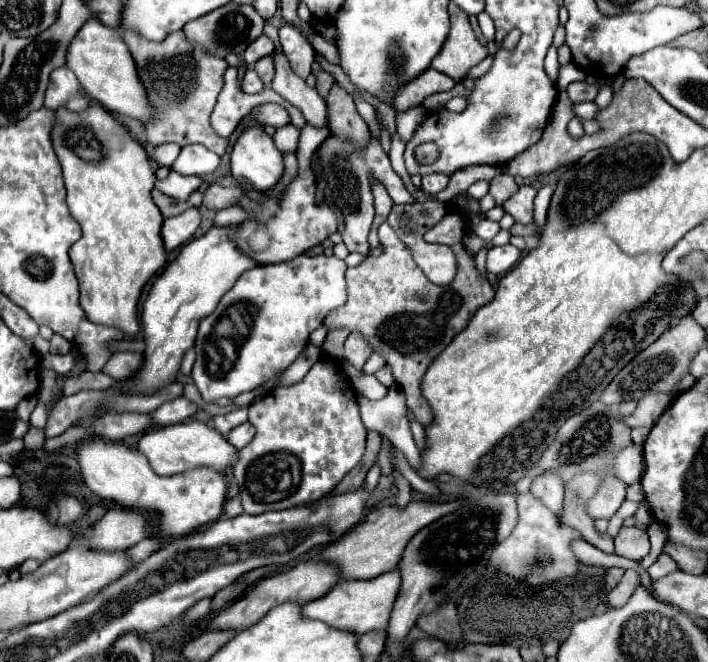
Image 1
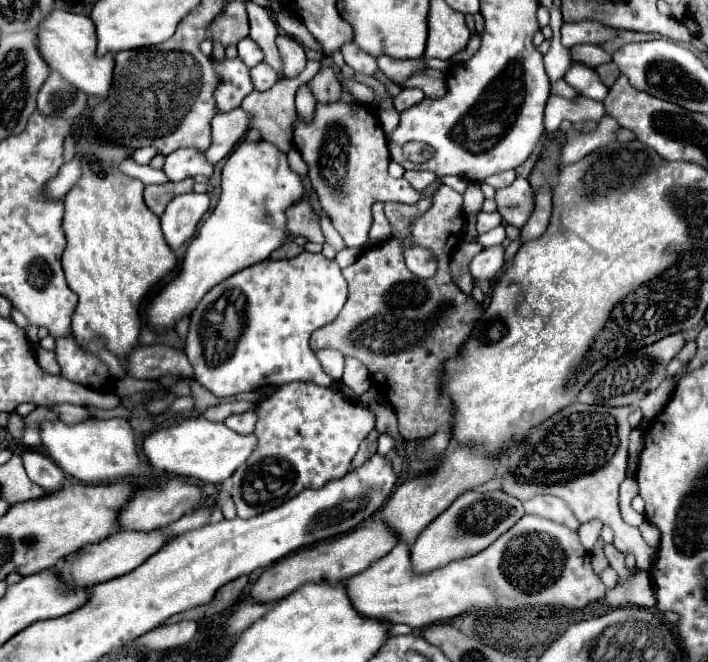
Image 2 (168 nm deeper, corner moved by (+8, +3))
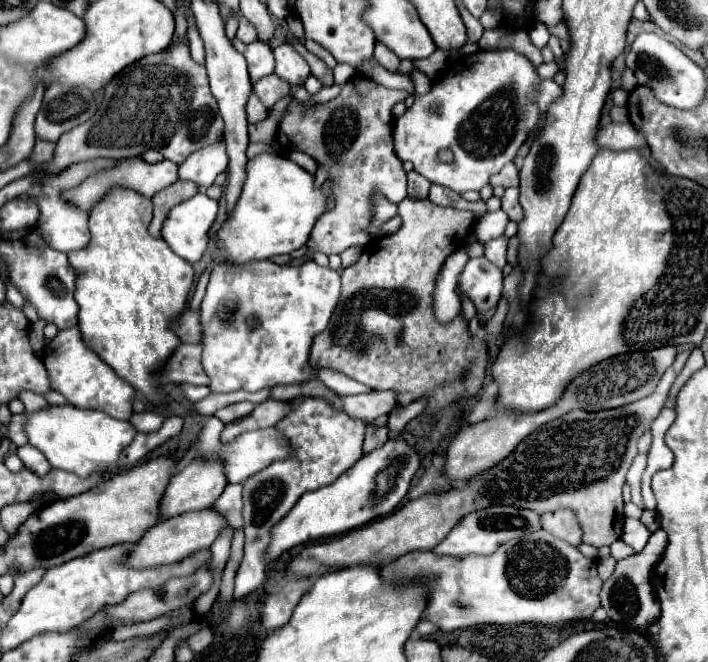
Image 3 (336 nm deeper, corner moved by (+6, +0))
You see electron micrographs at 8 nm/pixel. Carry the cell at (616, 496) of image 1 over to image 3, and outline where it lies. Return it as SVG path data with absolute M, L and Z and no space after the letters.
M690 351L676 355L676 361L670 369L666 369L654 395L608 411L590 413L574 409L538 427L512 451L512 455L498 463L498 467L492 467L490 471L484 471L468 481L466 489L450 489L444 495L426 493L414 501L408 501L398 511L368 523L366 527L338 535L332 541L306 545L302 553L288 563L286 573L310 579L354 565L380 565L410 551L432 551L448 535L454 523L466 515L466 511L478 511L478 507L490 507L494 503L532 509L536 513L570 507L574 509L584 531L584 543L594 547L612 545L622 537L622 487L626 481L626 471L638 453L636 441L662 411L666 391L682 371L688 357Z

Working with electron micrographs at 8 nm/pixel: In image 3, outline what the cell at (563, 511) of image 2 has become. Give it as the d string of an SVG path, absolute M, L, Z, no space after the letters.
M564 507L564 509L542 513L540 521L542 521L542 529L572 543L574 547L578 547L582 543L582 529L580 529L580 523L572 509Z

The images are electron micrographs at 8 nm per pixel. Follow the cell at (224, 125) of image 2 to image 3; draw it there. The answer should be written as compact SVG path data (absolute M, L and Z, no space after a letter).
M218 141L208 147L198 149L192 153L182 165L180 165L180 179L194 181L196 185L212 185L214 179L224 173L228 167L228 155L226 155L226 143Z

